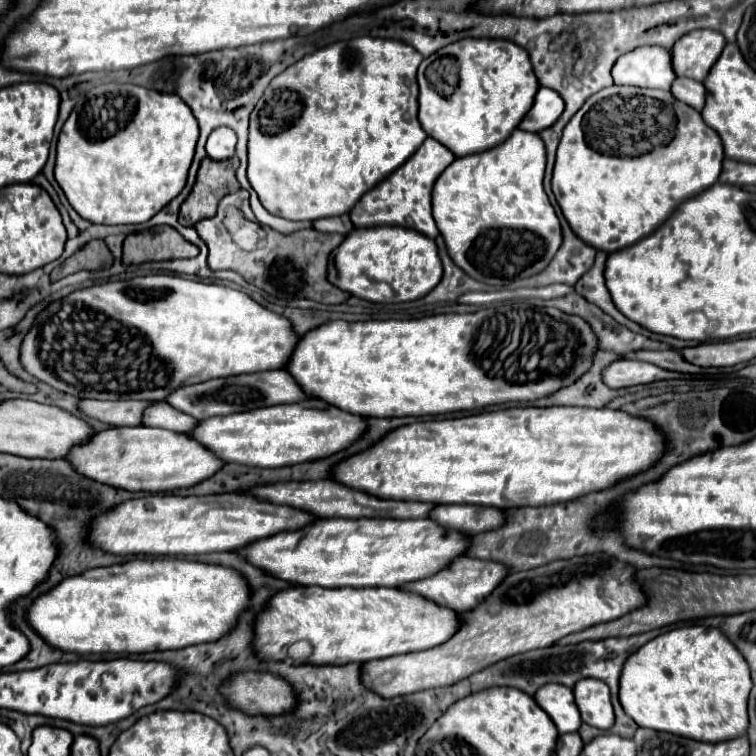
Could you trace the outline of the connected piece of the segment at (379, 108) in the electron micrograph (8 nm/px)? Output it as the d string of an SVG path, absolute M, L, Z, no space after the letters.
M362 36L324 46L276 76L266 90L266 100L296 100L282 102L280 106L284 110L284 104L288 104L288 122L280 122L278 106L276 116L270 114L266 122L260 118L250 120L248 180L262 206L270 214L286 220L314 222L334 214L348 214L362 194L372 190L378 182L388 178L392 170L402 166L426 140L426 132L418 122L416 70L420 62L422 54L418 54L418 50L410 44Z

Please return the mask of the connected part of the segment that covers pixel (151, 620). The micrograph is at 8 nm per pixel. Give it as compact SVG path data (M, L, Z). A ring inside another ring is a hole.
M134 558L62 580L28 608L32 628L54 648L78 654L140 654L216 642L250 608L252 588L234 568L180 558Z

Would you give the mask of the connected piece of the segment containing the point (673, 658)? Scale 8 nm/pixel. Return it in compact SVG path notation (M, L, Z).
M706 626L674 628L638 648L620 676L620 704L642 728L722 742L746 734L746 704L752 690L748 662L718 630Z

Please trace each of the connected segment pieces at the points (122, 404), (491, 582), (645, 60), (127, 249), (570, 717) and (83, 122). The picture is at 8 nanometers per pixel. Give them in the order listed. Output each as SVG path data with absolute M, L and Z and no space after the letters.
M82 400L80 410L86 418L96 418L114 426L140 426L144 410L154 402L138 402L138 400Z
M458 558L456 562L452 562L448 568L444 568L442 572L418 580L418 582L410 582L404 584L400 588L424 594L426 598L434 598L436 604L452 608L452 610L472 610L474 606L478 606L478 602L482 602L482 598L486 598L486 594L490 594L490 590L494 590L494 586L498 586L498 582L502 582L502 578L506 578L506 570L502 570L502 566L498 566L498 562L478 562L478 558Z
M642 46L620 56L612 68L616 84L670 90L676 74L672 70L672 52L662 46Z
M156 226L152 230L130 234L124 240L124 264L142 264L150 260L174 260L194 258L198 248L186 242L172 226Z
M546 684L534 694L534 700L552 718L560 734L576 732L580 728L582 720L574 704L572 688L566 688L562 684Z
M100 84L78 100L60 132L56 182L70 206L92 224L148 222L186 186L198 134L198 122L178 94L162 94L136 84Z

